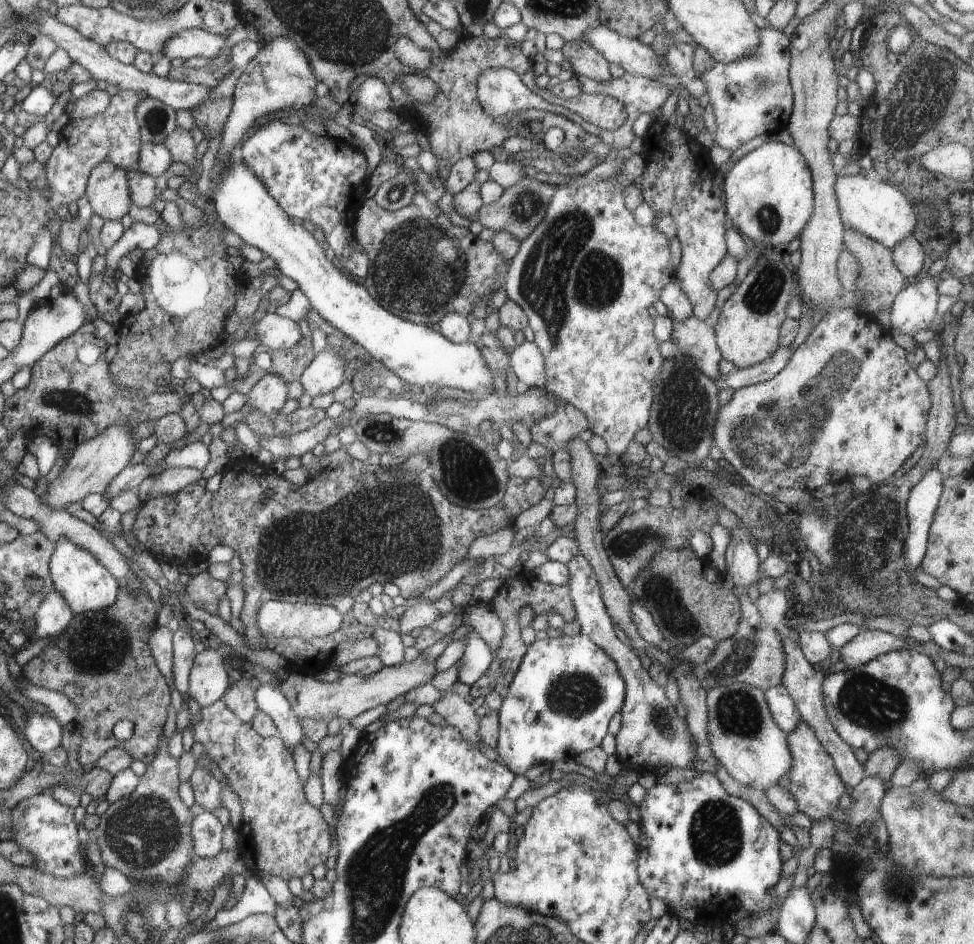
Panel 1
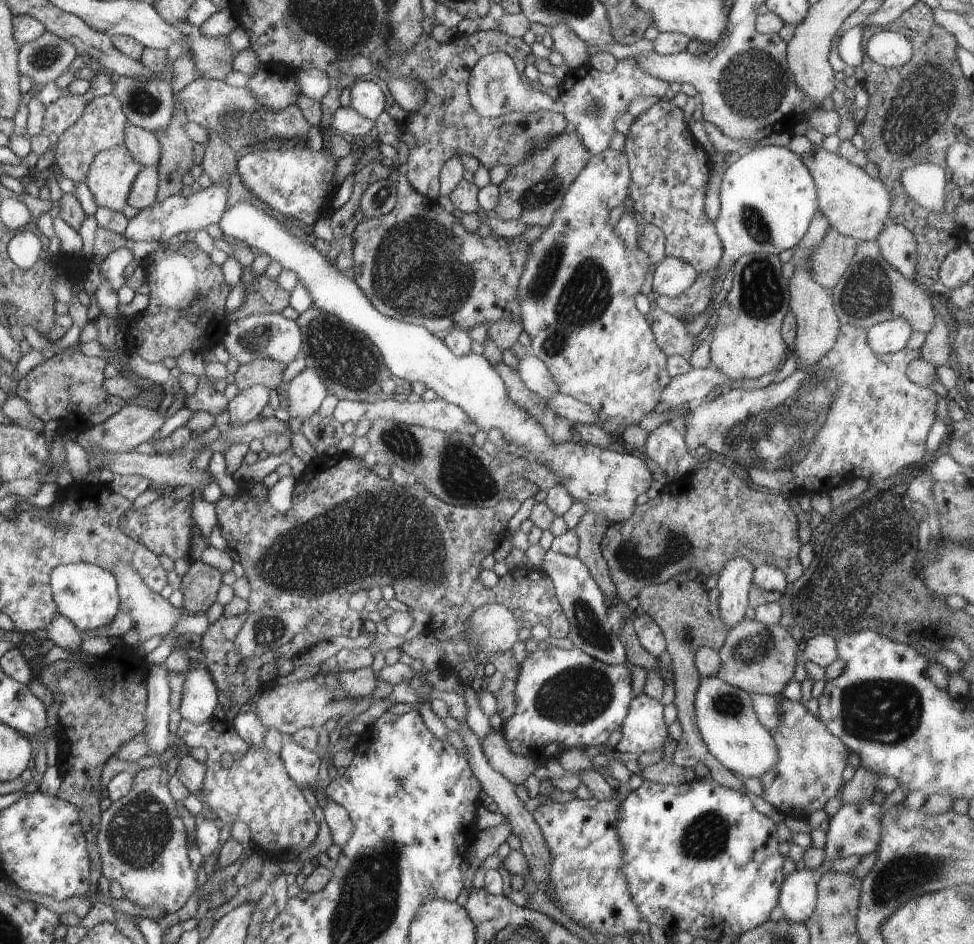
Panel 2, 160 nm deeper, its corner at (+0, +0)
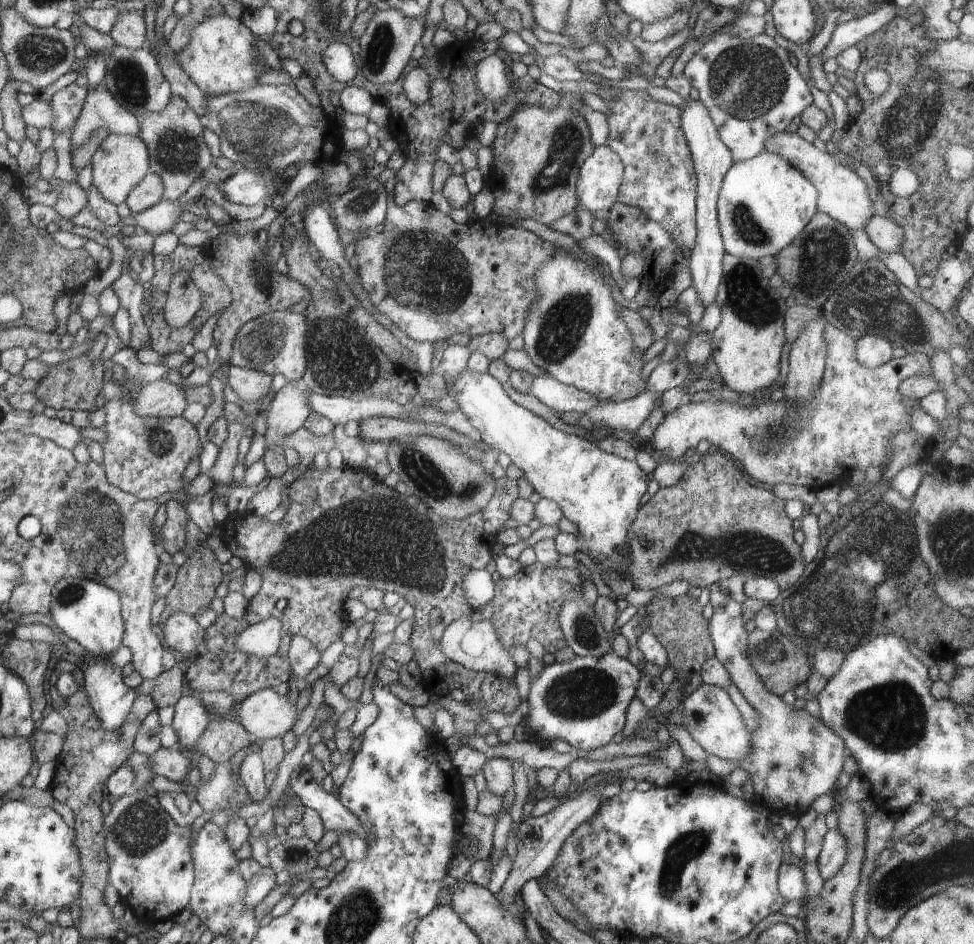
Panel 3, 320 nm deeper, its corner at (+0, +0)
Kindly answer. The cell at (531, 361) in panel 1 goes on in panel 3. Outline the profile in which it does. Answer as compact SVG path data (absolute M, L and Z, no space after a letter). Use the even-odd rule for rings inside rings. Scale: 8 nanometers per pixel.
M545 371L544 374L532 378L529 394L560 414L564 412L585 414L586 410L590 410L592 406L601 402L596 396L590 396L588 392L582 392L582 390L558 382Z

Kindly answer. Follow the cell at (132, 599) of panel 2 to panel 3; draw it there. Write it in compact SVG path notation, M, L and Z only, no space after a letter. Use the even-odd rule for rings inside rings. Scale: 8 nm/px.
M174 612L164 622L161 622L159 618L157 626L160 623L163 624L161 633L166 640L166 647L180 657L193 655L196 648L202 649L204 645L203 629L192 615Z

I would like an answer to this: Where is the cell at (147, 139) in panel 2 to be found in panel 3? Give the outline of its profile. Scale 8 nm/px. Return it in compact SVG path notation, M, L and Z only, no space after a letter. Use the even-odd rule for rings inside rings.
M101 84L94 90L90 88L74 130L72 130L72 146L82 146L88 142L90 132L96 128L106 128L112 134L130 134L140 137L140 118L134 116L120 106Z

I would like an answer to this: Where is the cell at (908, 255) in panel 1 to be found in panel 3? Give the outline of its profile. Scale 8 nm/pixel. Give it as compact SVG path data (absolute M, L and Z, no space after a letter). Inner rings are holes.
M872 216L863 230L870 238L870 241L878 250L886 252L886 254L894 254L902 248L904 244L905 233L904 228L896 222L882 218L881 216Z

